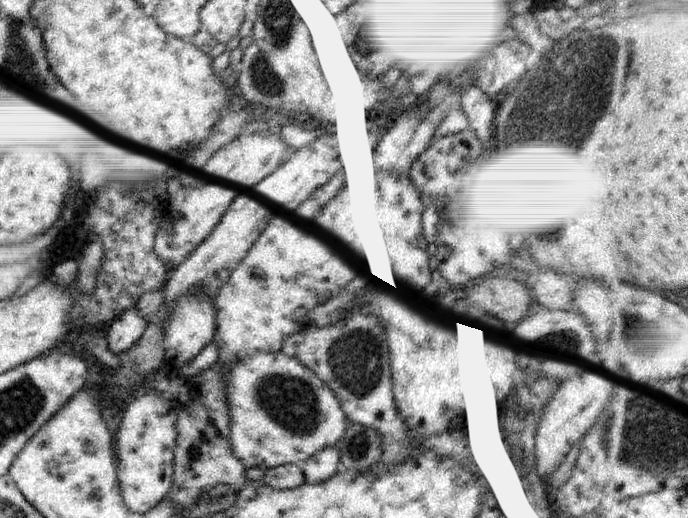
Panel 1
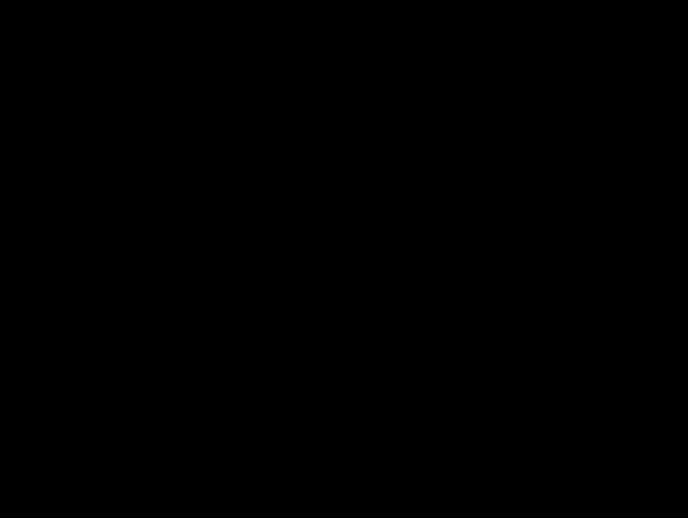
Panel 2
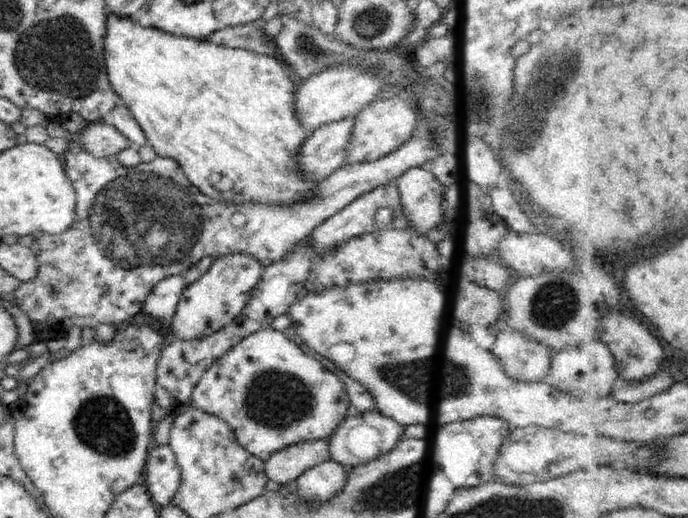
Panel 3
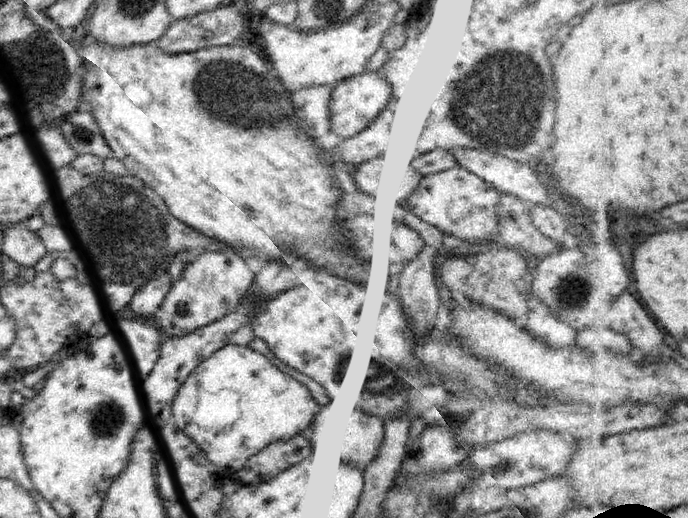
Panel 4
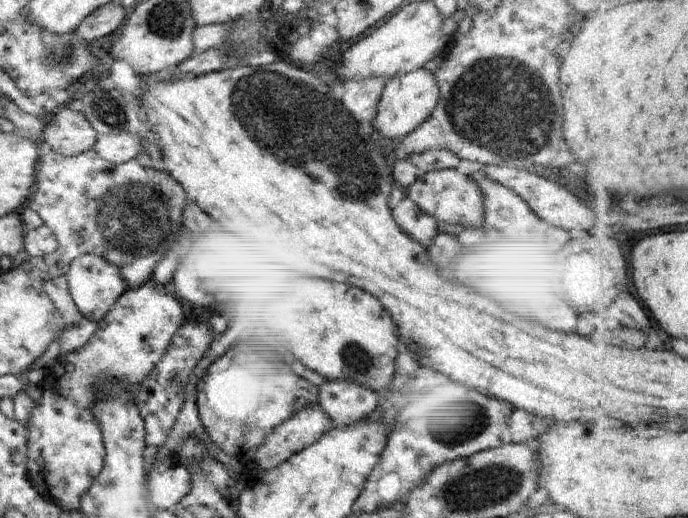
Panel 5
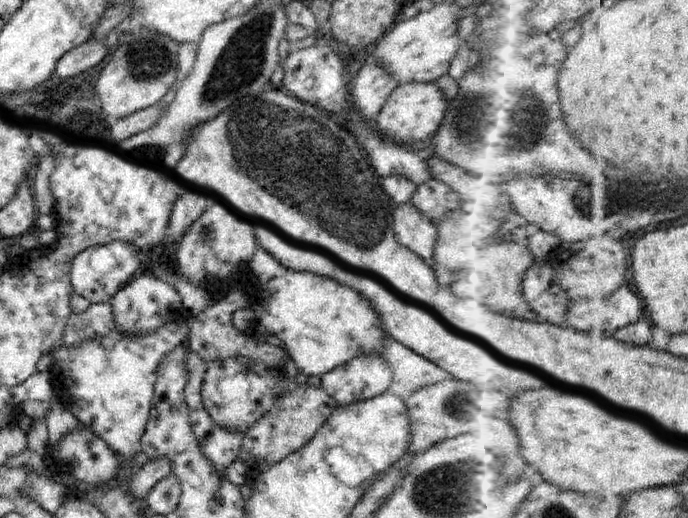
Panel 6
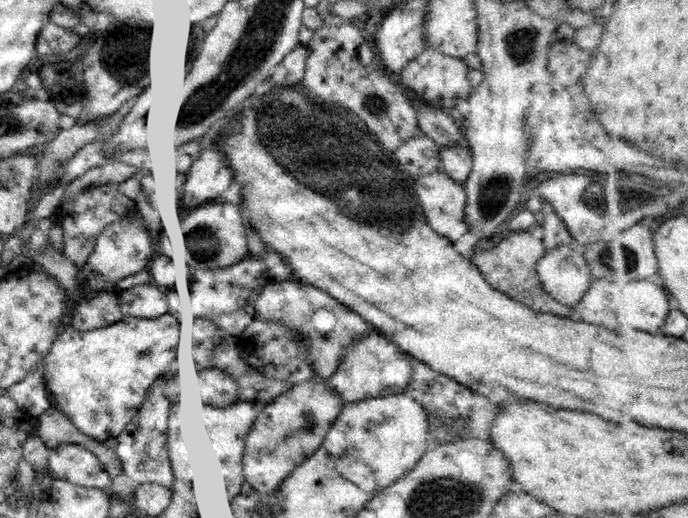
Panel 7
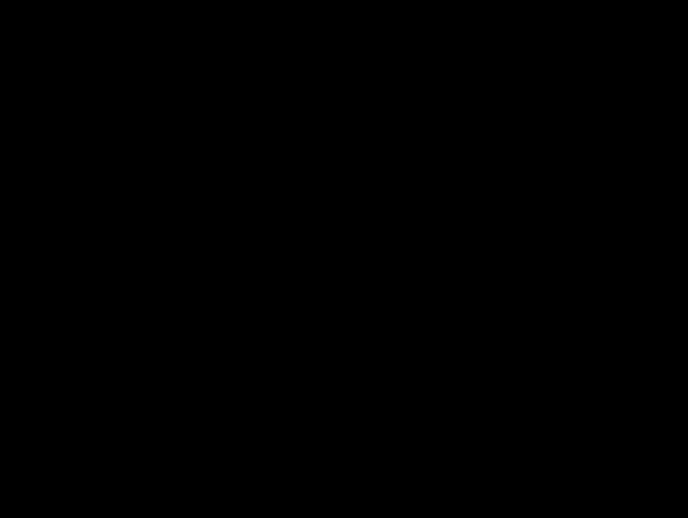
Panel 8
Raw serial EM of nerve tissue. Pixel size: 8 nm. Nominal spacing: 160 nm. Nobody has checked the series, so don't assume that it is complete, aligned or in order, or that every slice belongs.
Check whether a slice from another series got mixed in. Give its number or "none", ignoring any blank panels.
none

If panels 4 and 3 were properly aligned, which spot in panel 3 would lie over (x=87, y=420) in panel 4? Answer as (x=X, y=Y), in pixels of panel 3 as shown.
(x=78, y=422)

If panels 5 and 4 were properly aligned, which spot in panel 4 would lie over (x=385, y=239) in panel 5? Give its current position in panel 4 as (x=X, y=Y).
(x=361, y=232)

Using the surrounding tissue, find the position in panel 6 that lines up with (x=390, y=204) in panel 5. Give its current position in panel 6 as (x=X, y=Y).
(x=383, y=226)

